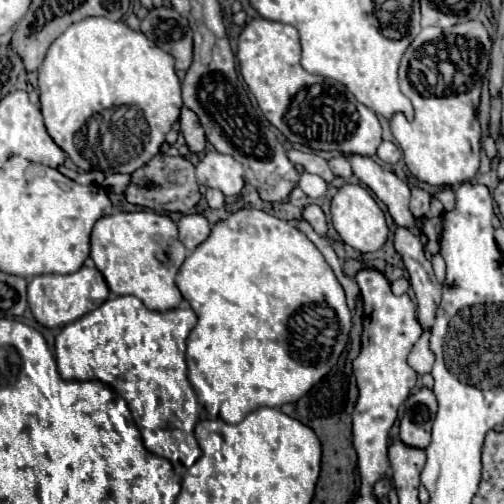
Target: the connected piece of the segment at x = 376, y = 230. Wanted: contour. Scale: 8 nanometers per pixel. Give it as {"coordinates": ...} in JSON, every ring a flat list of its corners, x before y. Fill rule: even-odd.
{"coordinates":[[343,184,337,190,337,194,331,198,331,222,341,240,359,252,379,250,389,234,381,208,377,206,373,194,361,184]]}

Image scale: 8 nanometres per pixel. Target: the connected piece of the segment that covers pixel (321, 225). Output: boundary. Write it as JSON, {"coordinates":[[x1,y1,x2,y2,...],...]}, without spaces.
{"coordinates":[[307,206,303,210,303,216,315,228,317,234,325,236,325,232,327,232,327,220,325,220,325,214,323,214,323,210,319,206]]}

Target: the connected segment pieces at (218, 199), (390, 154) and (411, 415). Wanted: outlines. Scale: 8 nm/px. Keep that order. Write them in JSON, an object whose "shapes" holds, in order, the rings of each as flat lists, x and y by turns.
{"shapes":[[[209,188,209,190,205,192,205,200,207,200,207,204,209,204,211,208,223,208,225,196,223,196,219,190,213,190,213,188]],[[381,142,377,148,377,156,387,164,397,164,401,160,401,150,393,142]],[[431,388,413,392,405,402,405,416,401,418,399,438,413,448,427,448,431,442,431,426,437,414,437,400]]]}

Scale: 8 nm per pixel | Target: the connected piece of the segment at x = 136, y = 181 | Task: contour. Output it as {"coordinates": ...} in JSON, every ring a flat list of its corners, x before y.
{"coordinates":[[157,154,153,156,143,168,133,172,133,180,125,192,131,204,139,204,151,210,167,210,167,212,187,212,191,210,199,198,199,184,195,178,195,166,185,160,183,156,167,156]]}

